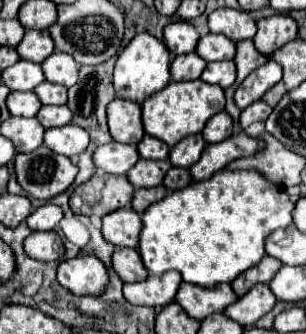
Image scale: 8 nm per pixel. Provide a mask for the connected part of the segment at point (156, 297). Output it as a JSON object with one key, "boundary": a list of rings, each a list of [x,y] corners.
{"boundary":[[[167,271],[163,275],[149,275],[147,281],[141,283],[125,283],[123,285],[123,297],[131,303],[131,305],[151,305],[151,307],[165,307],[175,299],[175,291],[181,285],[181,275],[177,271]]]}

